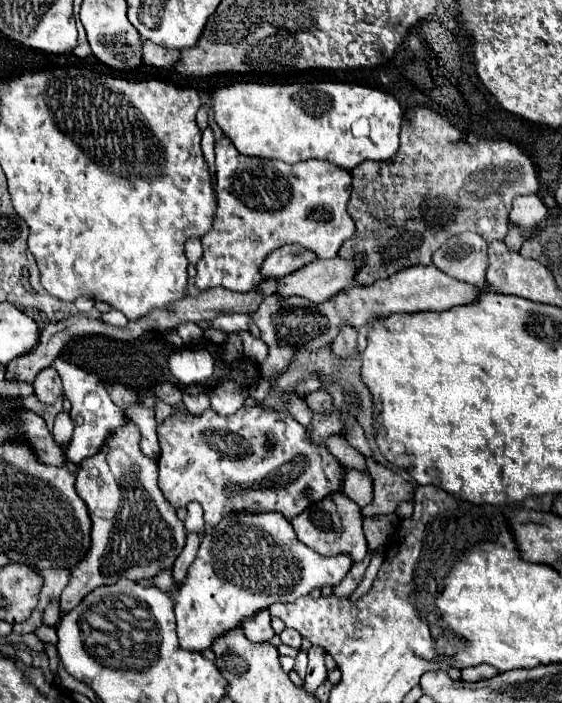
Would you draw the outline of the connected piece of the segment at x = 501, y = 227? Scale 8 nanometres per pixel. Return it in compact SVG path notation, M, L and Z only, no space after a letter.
M414 107L404 115L400 131L400 149L388 163L360 163L352 169L352 199L348 213L354 217L356 235L342 243L338 255L354 259L358 253L364 255L364 263L356 273L356 285L372 285L378 279L388 279L396 271L410 265L430 265L434 251L448 241L452 235L472 231L490 241L504 241L508 233L508 213L512 201L518 195L536 194L540 182L536 166L530 155L508 139L491 140L478 137L452 127L442 115L426 107Z

